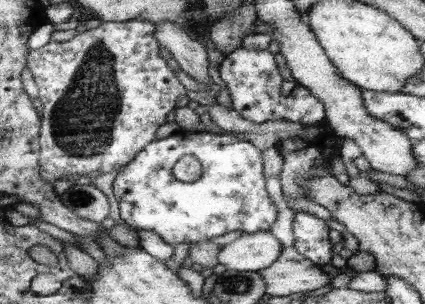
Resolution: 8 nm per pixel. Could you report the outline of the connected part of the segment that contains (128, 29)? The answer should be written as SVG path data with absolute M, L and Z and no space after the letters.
M124 21L124 22L104 22L94 29L78 32L72 39L63 42L50 41L42 48L32 50L28 55L28 70L33 74L34 80L39 87L39 100L42 103L43 128L40 136L40 164L42 165L42 177L47 182L55 179L77 177L91 172L101 172L101 174L112 173L115 170L120 172L124 166L134 162L144 148L154 142L156 130L166 124L166 114L170 114L177 106L176 100L182 98L186 102L186 88L178 82L174 76L174 71L166 66L166 60L160 56L161 44L155 36L155 24L148 21Z

